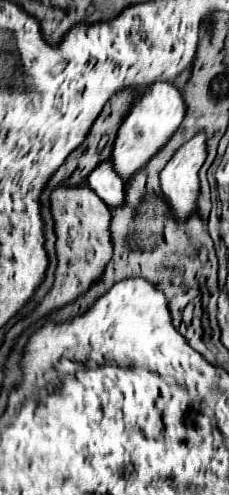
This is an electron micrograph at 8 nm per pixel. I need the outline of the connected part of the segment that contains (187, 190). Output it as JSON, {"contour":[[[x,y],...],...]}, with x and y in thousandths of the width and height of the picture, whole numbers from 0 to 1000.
{"contour":[[[860,265],[825,285],[808,285],[764,313],[729,325],[729,333],[703,341],[694,349],[694,370],[703,370],[703,394],[721,402],[721,410],[747,418],[747,442],[773,455],[808,455],[834,434],[860,426],[860,402],[878,390],[878,374],[869,374],[869,341],[895,329],[904,317],[904,277],[886,265]]]}

